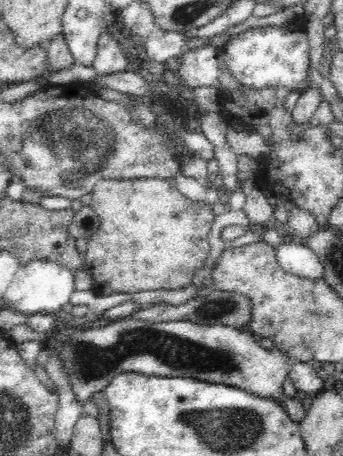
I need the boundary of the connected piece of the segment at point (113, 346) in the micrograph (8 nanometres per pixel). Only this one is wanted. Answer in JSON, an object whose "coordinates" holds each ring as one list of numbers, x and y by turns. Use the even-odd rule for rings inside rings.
{"coordinates":[[118,320,101,328,91,330,77,330,69,334,69,342,57,344,61,356,65,358,65,366,60,366,66,374,68,390,71,390,76,402,86,404,91,394,104,390,104,388,122,372,137,372,147,376,187,376,198,377,199,380,210,381,211,384,237,385,247,392,257,393,261,397,275,397,286,404,287,415,295,423,300,423,306,416,302,400,289,397,282,391,282,382,287,378,295,360,290,354,275,346,271,351,264,350,259,344,259,339,251,332,242,328,235,328,223,324,202,324,187,320,149,322,147,320]]}

